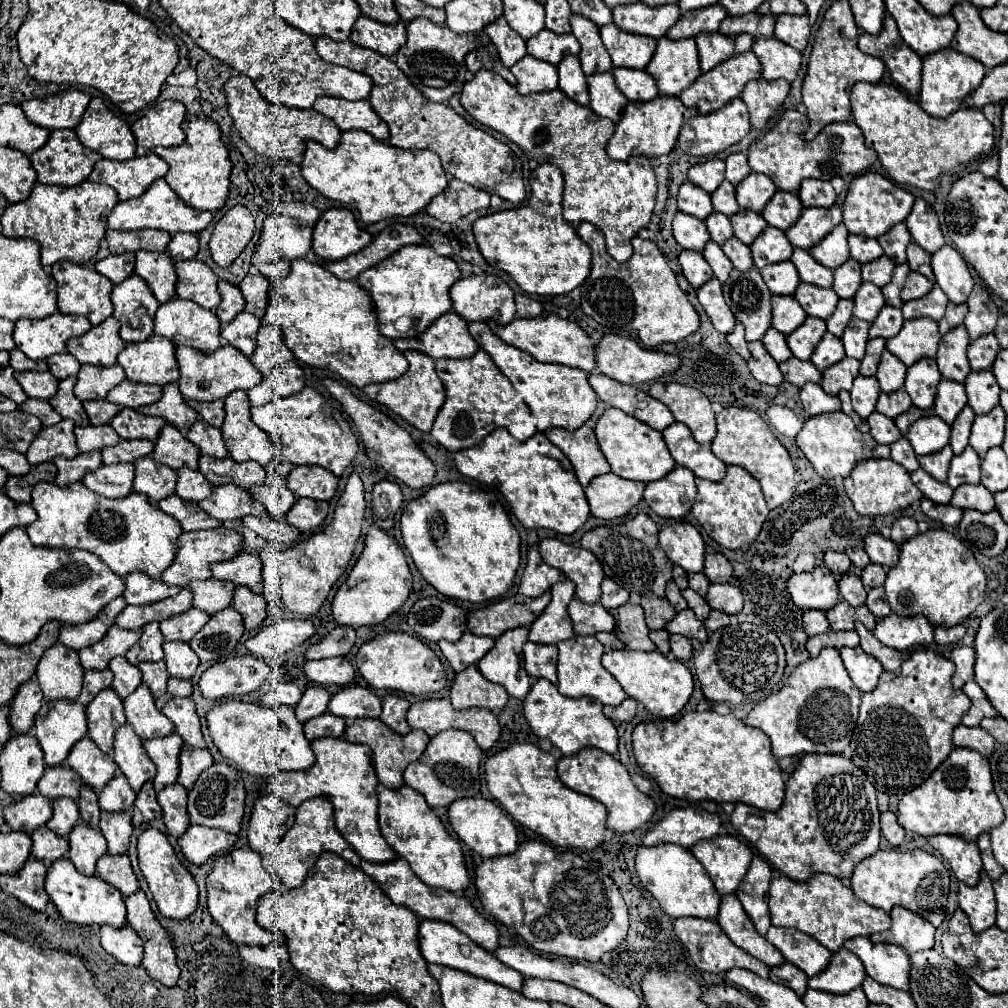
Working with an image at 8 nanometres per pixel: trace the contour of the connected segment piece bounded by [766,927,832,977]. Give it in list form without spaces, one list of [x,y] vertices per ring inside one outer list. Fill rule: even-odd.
[[[770,927],[766,939],[786,957],[788,963],[802,969],[808,977],[822,973],[832,957],[832,953],[824,945],[796,929]]]

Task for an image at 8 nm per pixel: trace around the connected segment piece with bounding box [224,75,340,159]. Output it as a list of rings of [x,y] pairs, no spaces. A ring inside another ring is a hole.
[[[246,75],[230,77],[224,85],[224,91],[228,99],[228,113],[234,119],[234,127],[238,129],[246,145],[260,155],[276,159],[292,159],[296,155],[304,155],[308,139],[314,139],[328,149],[340,143],[340,129],[332,123],[332,119],[322,117],[314,109],[292,109],[266,101]]]

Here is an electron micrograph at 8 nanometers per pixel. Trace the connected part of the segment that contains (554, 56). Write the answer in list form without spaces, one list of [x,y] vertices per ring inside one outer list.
[[[542,29],[538,35],[530,37],[526,45],[532,57],[544,61],[562,61],[566,55],[580,53],[580,43],[576,41],[574,35],[556,35],[548,29]]]

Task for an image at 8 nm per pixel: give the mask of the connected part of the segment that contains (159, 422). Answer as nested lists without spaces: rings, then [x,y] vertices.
[[[122,409],[110,423],[122,439],[148,439],[154,441],[160,429],[166,425],[162,417],[148,417],[136,409]]]

